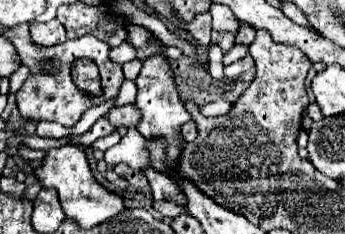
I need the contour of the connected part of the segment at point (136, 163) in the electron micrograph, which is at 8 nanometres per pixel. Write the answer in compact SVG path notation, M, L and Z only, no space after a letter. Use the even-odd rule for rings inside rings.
M129 128L127 134L123 134L123 138L105 152L105 162L109 166L117 166L119 162L125 162L133 170L153 168L149 150L145 146L145 138L135 128Z

